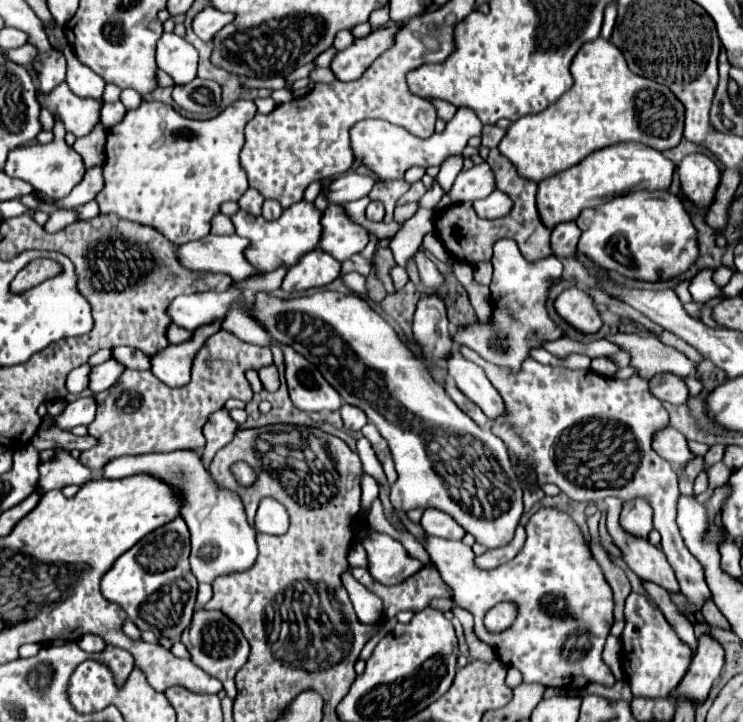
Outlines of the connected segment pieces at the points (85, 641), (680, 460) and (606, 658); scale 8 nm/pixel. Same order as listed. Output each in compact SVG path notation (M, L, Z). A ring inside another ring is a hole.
M87 634L79 640L79 646L85 650L85 652L101 652L105 648L105 642L101 642L101 638L97 638L95 634Z
M665 426L665 430L657 432L657 436L653 438L653 448L671 464L687 464L695 458L695 454L687 446L685 436L681 436L673 426Z
M609 635L603 649L603 661L613 670L615 678L621 680L623 678L623 666L621 666L621 650L622 644L620 638Z

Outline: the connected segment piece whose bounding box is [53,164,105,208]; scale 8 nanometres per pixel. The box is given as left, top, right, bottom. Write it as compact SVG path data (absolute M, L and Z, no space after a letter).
M97 164L93 168L87 168L83 180L71 190L69 196L65 196L63 200L59 200L57 204L53 204L55 208L75 208L81 206L89 200L93 200L105 186L105 178L103 178L103 164Z

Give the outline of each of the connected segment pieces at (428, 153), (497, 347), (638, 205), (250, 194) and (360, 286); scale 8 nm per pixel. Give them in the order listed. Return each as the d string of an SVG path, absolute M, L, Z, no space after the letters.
M459 108L453 120L447 124L443 134L433 134L431 138L415 138L413 134L407 134L405 128L395 126L387 121L379 119L367 119L358 122L350 130L351 146L355 152L355 158L361 160L367 168L371 168L381 180L397 180L403 178L405 170L411 166L441 166L443 160L449 156L461 156L467 140L473 136L481 136L483 124L469 108Z
M499 240L493 246L493 282L491 290L491 310L493 316L489 322L477 322L457 328L451 336L453 346L467 346L475 350L483 360L493 362L495 366L509 368L511 372L521 370L521 362L529 358L533 348L541 348L543 342L553 342L563 336L561 326L557 326L547 312L547 296L555 276L561 276L561 262L551 256L537 262L529 262L519 252L515 240Z
M667 190L617 196L605 206L583 210L577 218L581 228L579 248L609 272L635 280L669 280L685 272L699 256L695 226L679 196Z
M249 188L241 200L237 200L239 208L253 214L253 216L261 216L261 204L263 204L265 198L261 198L261 194L257 194L257 190Z
M351 272L343 277L344 284L350 289L359 292L359 294L365 294L366 288L366 277L357 273Z

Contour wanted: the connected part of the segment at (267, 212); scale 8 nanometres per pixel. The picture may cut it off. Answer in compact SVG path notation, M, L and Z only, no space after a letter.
M265 200L263 204L263 218L265 220L277 220L281 216L281 206L277 206L275 200Z

